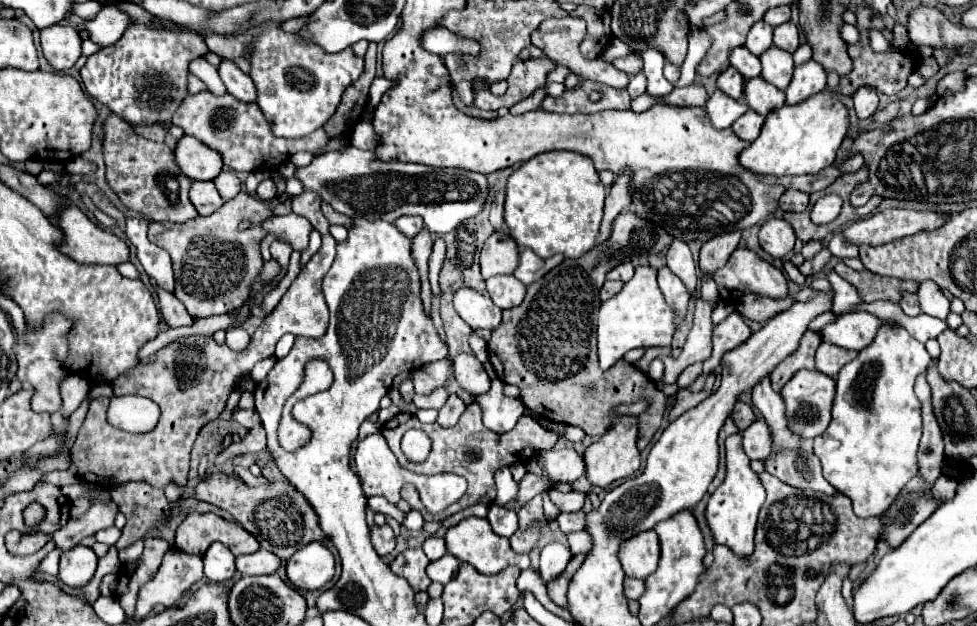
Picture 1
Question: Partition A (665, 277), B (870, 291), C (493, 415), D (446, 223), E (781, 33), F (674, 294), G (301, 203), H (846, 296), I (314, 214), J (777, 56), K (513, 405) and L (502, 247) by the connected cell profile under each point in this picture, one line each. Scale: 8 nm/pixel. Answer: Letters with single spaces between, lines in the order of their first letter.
A F
B
C K
D
E
G I
H
J
L

